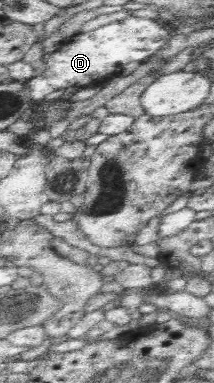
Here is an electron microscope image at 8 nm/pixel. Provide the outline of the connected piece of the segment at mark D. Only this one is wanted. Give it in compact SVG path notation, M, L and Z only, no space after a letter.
M129 16L122 22L112 21L95 30L76 34L62 42L59 48L45 59L46 69L36 77L27 80L29 99L33 106L42 104L44 98L54 90L64 90L70 86L98 85L119 75L130 62L144 63L157 53L168 41L171 31L165 25L152 19Z

